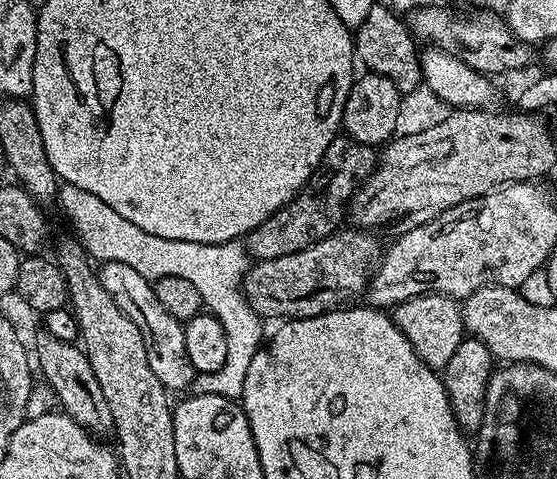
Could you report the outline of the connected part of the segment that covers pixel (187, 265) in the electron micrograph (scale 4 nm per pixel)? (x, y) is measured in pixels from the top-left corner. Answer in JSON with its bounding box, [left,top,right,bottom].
[56,183,264,399]

